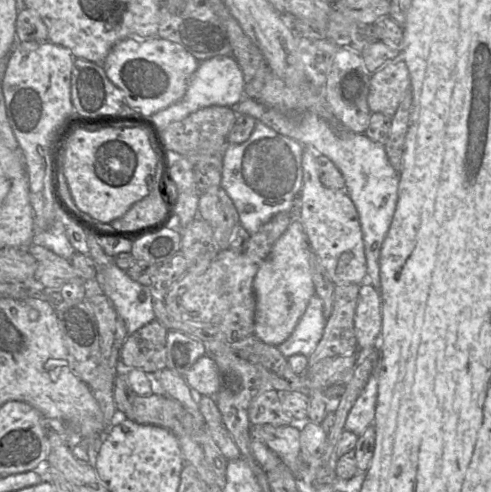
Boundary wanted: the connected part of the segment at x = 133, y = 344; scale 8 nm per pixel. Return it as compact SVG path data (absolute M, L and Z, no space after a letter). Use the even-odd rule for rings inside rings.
M158 320L144 325L128 335L120 349L119 361L126 368L136 368L148 375L166 368L166 337L168 329Z

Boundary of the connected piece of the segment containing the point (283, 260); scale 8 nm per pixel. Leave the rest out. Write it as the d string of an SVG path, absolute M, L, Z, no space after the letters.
M293 219L287 230L274 243L255 275L253 281L255 297L254 335L266 344L277 347L288 339L305 313L311 297L315 295L310 266L310 251L310 244L300 220Z

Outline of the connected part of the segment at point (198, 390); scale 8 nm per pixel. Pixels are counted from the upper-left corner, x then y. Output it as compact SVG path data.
M209 354L200 357L183 376L197 396L214 397L219 391L219 374Z

